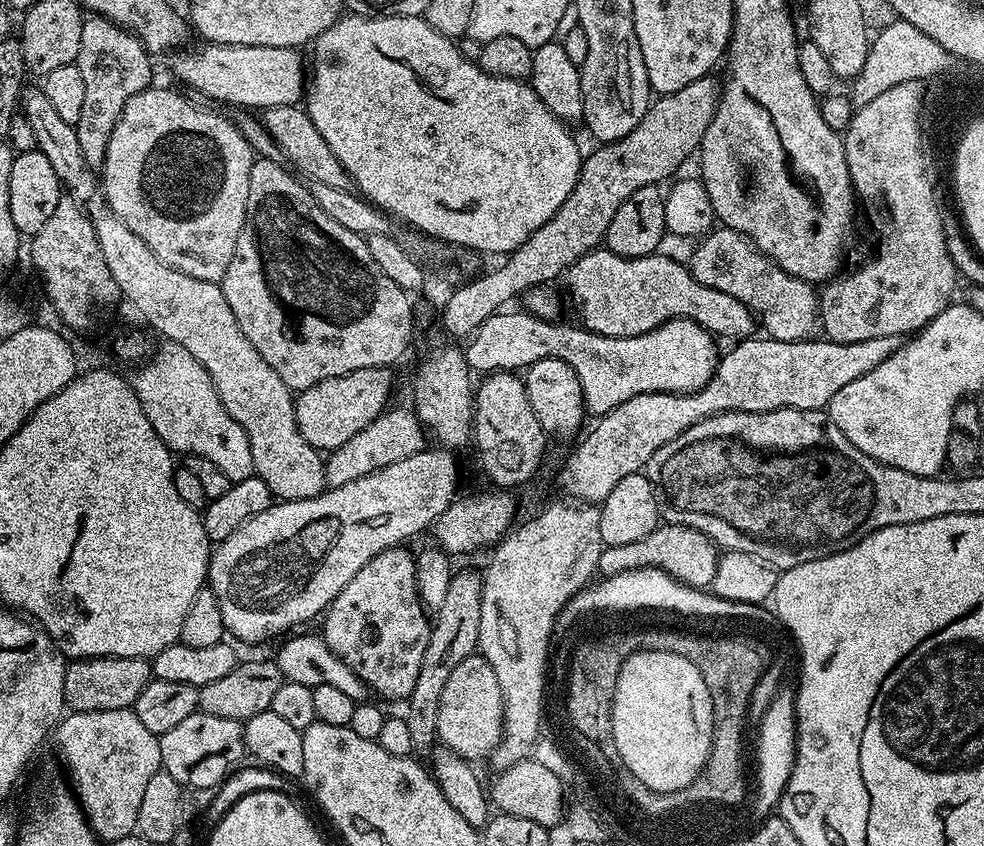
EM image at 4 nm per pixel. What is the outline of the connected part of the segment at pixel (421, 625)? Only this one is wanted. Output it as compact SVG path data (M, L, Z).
M397 546L382 550L342 590L332 599L323 613L324 629L322 635L326 646L362 678L362 682L373 693L385 696L388 700L407 701L414 690L414 682L418 682L418 670L422 670L422 654L426 654L426 642L432 633L429 613L418 594L416 585L416 557L407 552L407 547Z

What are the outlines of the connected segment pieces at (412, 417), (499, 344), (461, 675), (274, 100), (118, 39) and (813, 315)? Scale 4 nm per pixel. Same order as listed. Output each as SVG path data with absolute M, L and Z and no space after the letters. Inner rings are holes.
M389 407L381 416L374 418L374 422L370 422L370 426L366 426L366 430L358 430L358 434L354 434L354 438L350 438L350 442L346 442L342 447L327 453L324 461L324 483L328 488L346 486L346 482L354 482L366 474L390 466L394 462L402 462L402 458L410 458L414 454L425 451L424 436L426 440L426 429L420 423L420 419L416 417L415 411L408 409L407 412L404 408Z
M526 310L520 312L497 311L477 328L465 347L465 360L472 371L490 374L494 371L519 371L527 369L536 361L546 357L557 357L570 365L578 374L582 385L585 411L595 417L601 417L617 408L622 402L629 401L638 394L654 392L672 392L687 394L696 392L706 384L716 372L720 352L716 350L717 341L711 333L705 331L700 324L690 319L674 319L656 327L646 334L632 336L598 335L581 325L560 324L549 320L538 319Z
M473 654L467 656L458 666L454 666L454 674L442 689L442 702L438 702L438 730L436 735L443 747L454 750L462 759L477 762L491 757L504 734L504 699L498 686L498 678L483 656Z
M207 42L199 46L201 48L185 47L171 57L173 74L194 91L222 104L237 104L244 108L240 110L263 110L301 103L306 92L306 60L300 57L297 49Z
M92 14L85 19L82 46L75 64L82 74L86 91L82 101L82 115L74 127L78 134L78 146L82 148L82 158L89 168L103 169L110 134L114 134L114 126L118 118L122 118L126 102L153 83L152 60L153 57L134 33L119 28L104 16Z
M717 227L709 231L697 244L700 245L693 250L692 264L690 263L692 276L702 282L702 286L710 286L714 290L722 290L722 294L730 294L730 298L738 298L738 302L745 304L758 317L759 323L768 331L765 333L771 339L806 340L815 333L812 331L817 331L818 292L817 289L812 289L815 287L809 281L800 280L779 268L765 252L759 252L751 240L733 228Z

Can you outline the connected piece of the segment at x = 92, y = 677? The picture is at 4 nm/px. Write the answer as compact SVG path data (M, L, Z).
M89 656L87 660L72 660L66 670L66 682L62 682L64 703L73 712L132 708L138 694L153 679L152 665L142 656Z

